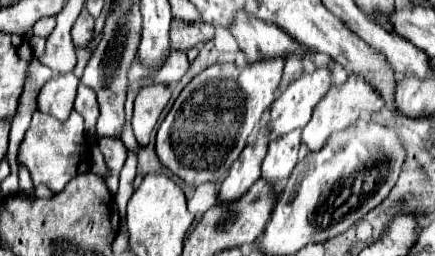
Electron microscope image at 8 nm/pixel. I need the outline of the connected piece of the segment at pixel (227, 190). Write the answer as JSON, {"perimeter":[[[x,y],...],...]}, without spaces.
{"perimeter":[[[253,131],[253,135],[249,137],[249,143],[245,145],[245,151],[231,165],[227,179],[221,183],[217,205],[227,205],[241,199],[249,191],[249,187],[261,177],[261,161],[265,157],[267,145],[269,145],[269,139]]]}

